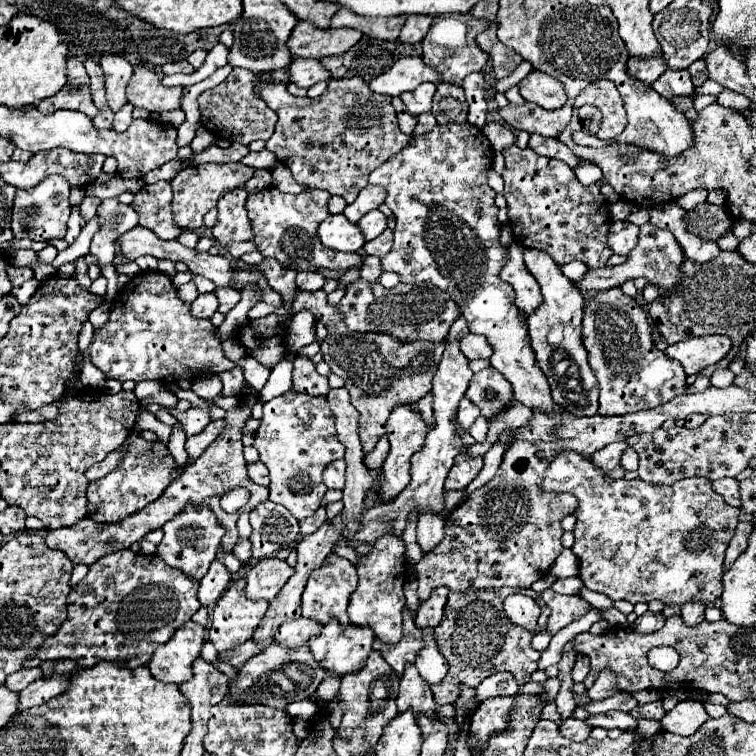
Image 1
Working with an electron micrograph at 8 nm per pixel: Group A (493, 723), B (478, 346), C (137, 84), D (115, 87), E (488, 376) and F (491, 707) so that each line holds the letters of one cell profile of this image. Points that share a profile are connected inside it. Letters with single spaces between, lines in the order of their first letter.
A F
B
C
D
E

